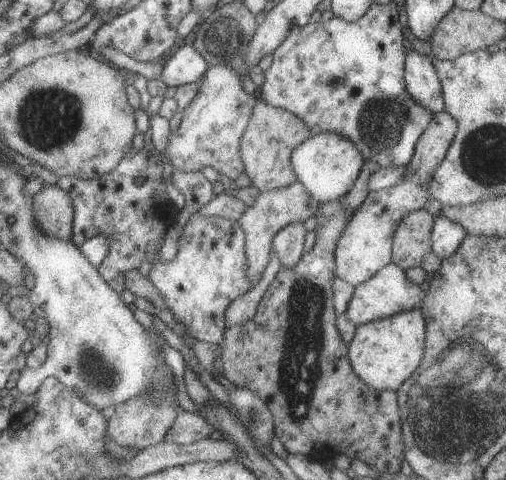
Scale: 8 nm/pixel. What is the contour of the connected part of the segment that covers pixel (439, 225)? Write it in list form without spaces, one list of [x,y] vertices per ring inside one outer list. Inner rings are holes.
[[[436,217],[431,231],[431,248],[440,259],[452,256],[462,240],[469,236],[460,224],[444,217]]]

